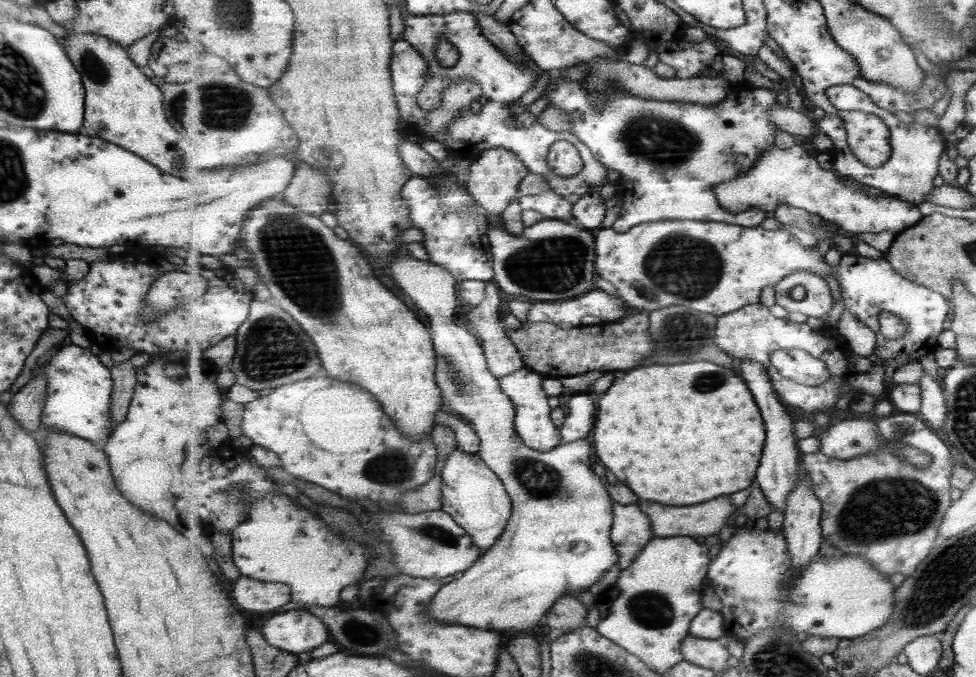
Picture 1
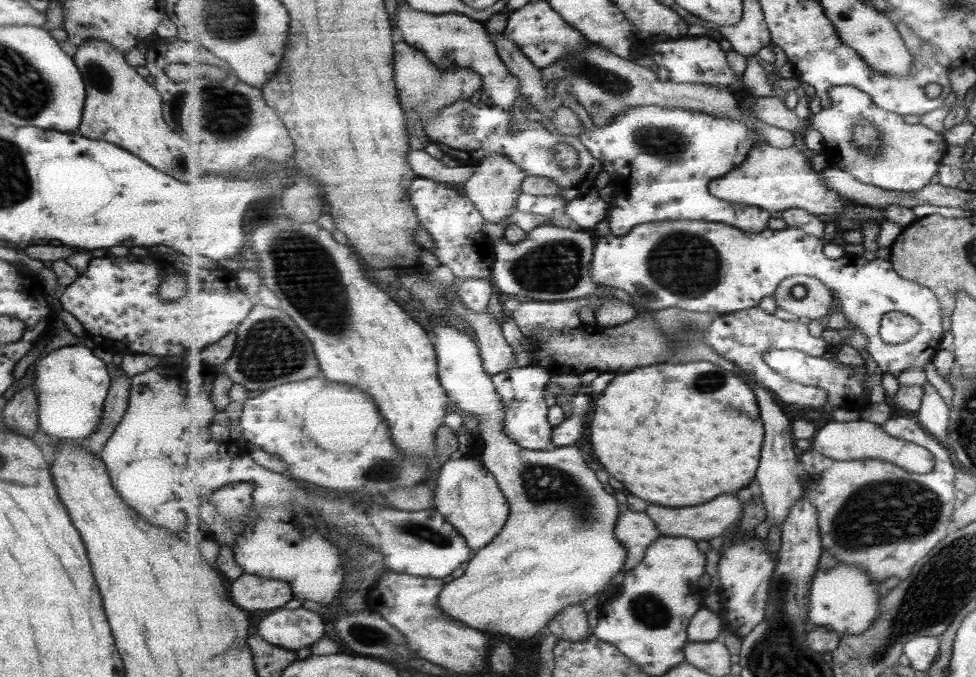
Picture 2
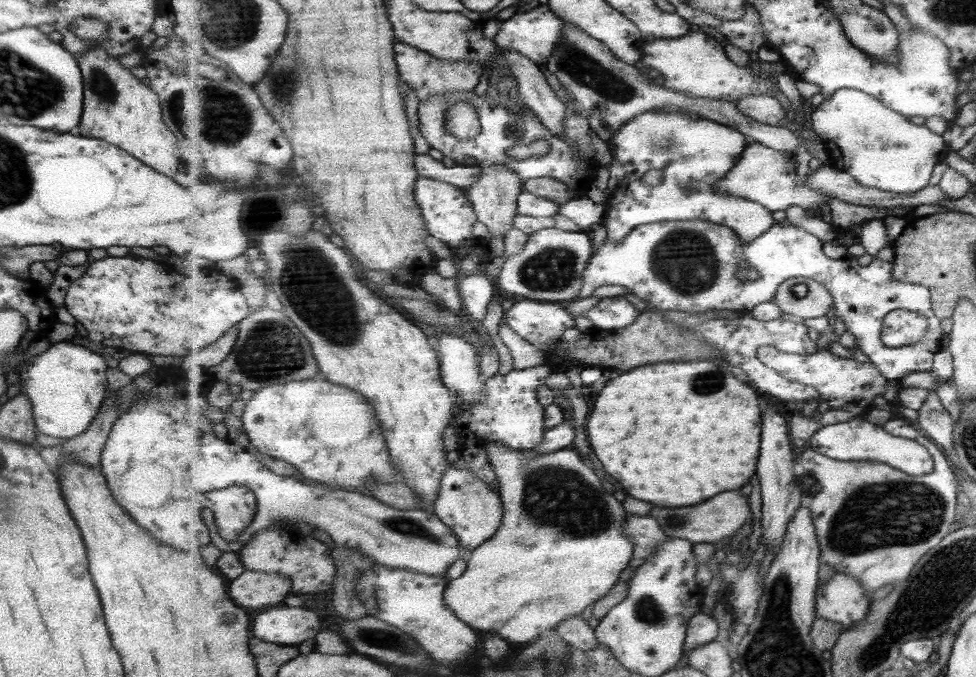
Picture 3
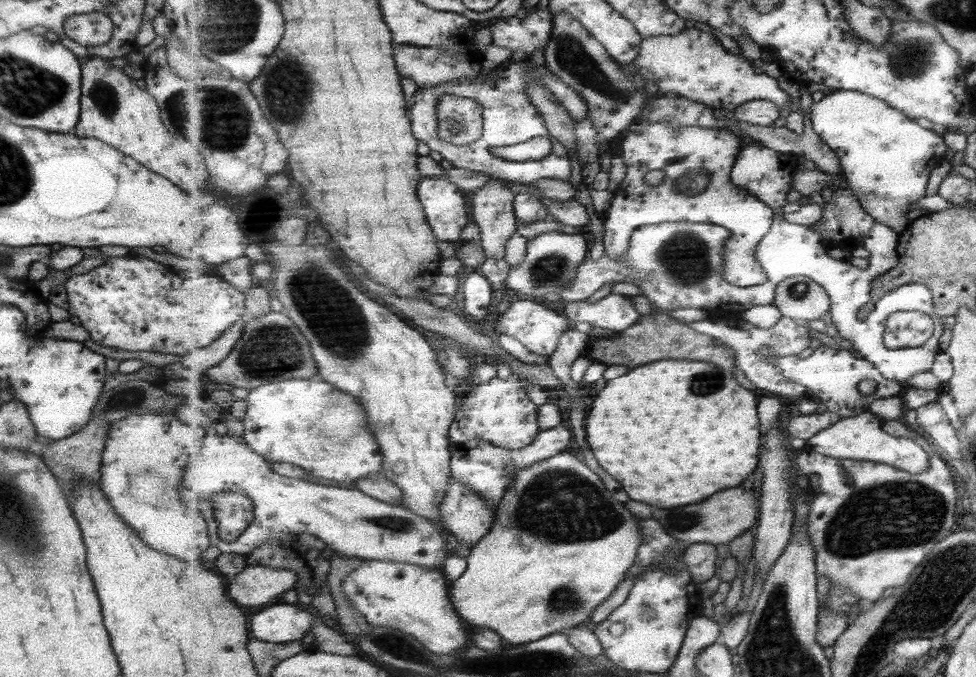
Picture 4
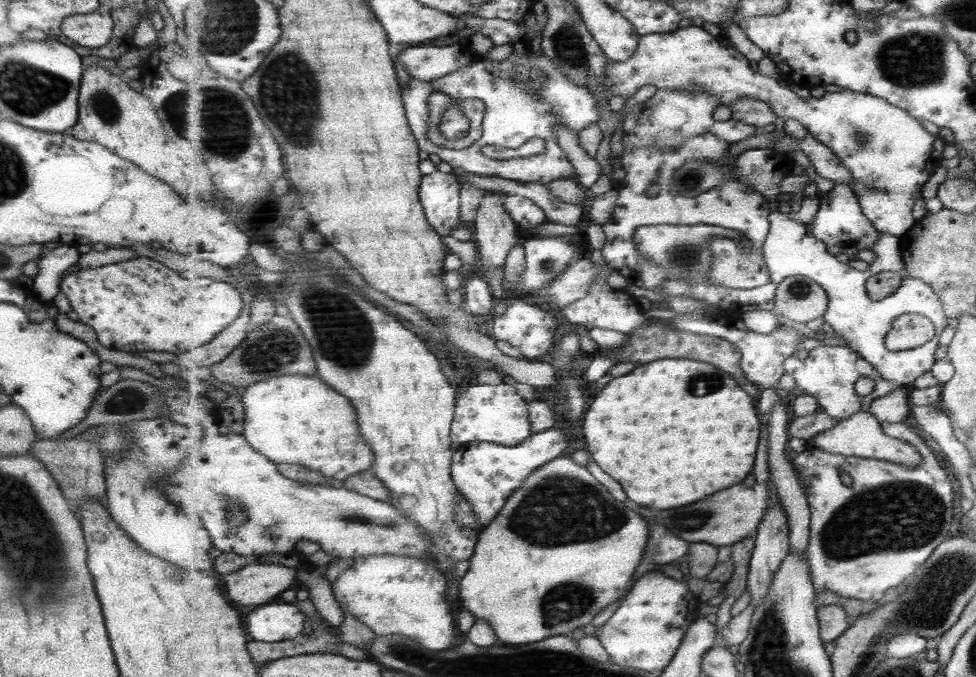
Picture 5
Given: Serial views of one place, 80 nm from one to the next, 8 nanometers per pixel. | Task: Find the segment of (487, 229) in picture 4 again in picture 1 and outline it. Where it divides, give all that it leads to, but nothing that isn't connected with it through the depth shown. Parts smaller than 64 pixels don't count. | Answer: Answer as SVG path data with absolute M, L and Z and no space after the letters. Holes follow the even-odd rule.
M492 148L483 152L477 159L472 160L466 185L477 204L486 210L486 214L497 218L502 216L503 211L515 199L520 198L520 184L530 173L526 165L519 160L519 156L511 152L511 150Z

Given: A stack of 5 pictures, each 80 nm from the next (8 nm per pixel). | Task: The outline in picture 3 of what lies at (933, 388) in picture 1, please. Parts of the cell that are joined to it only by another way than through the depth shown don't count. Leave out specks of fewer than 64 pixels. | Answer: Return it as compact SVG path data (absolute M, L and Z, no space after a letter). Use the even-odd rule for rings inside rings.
M930 390L928 399L916 413L915 424L923 432L927 432L931 436L931 440L935 440L947 452L951 452L955 446L954 419L943 408L935 390Z

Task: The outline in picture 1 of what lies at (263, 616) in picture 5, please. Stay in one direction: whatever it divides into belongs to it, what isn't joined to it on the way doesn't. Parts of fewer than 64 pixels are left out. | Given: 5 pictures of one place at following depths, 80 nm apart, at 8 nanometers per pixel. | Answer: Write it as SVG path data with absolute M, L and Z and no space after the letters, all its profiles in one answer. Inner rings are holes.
M291 610L267 619L261 633L275 648L296 655L303 654L312 652L331 640L329 630L321 620L311 612Z

